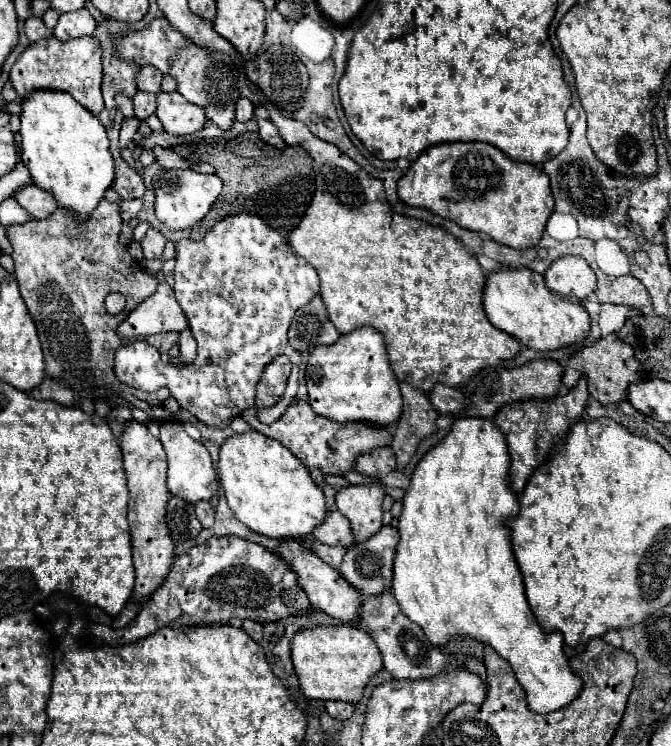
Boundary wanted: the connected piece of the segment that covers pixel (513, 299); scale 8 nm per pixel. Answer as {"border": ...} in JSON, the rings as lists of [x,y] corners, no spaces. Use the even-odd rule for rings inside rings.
{"border":[[[503,264],[487,274],[483,308],[495,328],[509,332],[523,346],[535,350],[555,350],[561,346],[571,346],[587,336],[591,322],[587,310],[579,302],[551,292],[545,286],[543,276],[531,272],[529,268],[503,268]]]}

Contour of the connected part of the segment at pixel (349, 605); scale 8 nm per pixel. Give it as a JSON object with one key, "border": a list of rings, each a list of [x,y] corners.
{"border":[[[279,540],[277,542],[277,556],[285,560],[285,564],[297,574],[299,586],[303,588],[303,592],[307,594],[309,602],[313,608],[327,612],[333,618],[341,618],[345,622],[357,620],[359,618],[359,602],[361,602],[361,594],[351,588],[351,584],[347,584],[347,580],[333,570],[331,566],[327,566],[307,544],[305,540]]]}

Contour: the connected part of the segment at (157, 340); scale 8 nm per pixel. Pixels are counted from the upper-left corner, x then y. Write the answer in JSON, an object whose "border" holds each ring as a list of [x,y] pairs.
{"border":[[[169,332],[169,334],[157,334],[157,336],[149,336],[145,338],[145,342],[153,344],[161,354],[169,352],[171,346],[175,346],[179,342],[179,334],[177,332]]]}

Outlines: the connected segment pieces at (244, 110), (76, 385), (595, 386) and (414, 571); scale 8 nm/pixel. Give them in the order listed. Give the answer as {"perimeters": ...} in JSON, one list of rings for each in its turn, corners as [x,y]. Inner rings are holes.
{"perimeters":[[[[239,98],[235,102],[235,118],[241,122],[247,122],[249,118],[253,118],[253,104],[249,98]]],[[[101,200],[95,212],[87,216],[87,220],[79,220],[75,212],[67,208],[57,208],[49,218],[45,220],[29,220],[23,224],[7,226],[7,238],[13,246],[13,262],[15,262],[15,280],[19,284],[21,296],[29,308],[29,314],[33,316],[33,322],[39,332],[39,340],[45,354],[45,368],[47,374],[53,378],[63,378],[75,392],[83,396],[91,396],[93,400],[109,400],[117,396],[121,390],[125,396],[133,396],[139,400],[145,400],[147,404],[163,404],[169,398],[167,388],[159,388],[159,392],[143,392],[137,388],[123,386],[113,370],[113,356],[117,352],[119,338],[115,334],[115,328],[119,324],[119,316],[125,316],[131,312],[143,298],[151,296],[159,284],[155,274],[149,274],[141,270],[137,260],[131,258],[127,246],[119,240],[121,232],[121,214],[119,214],[119,202]],[[111,292],[121,292],[127,298],[127,304],[123,312],[111,316],[105,310],[105,298]]],[[[609,334],[589,346],[583,346],[567,360],[563,368],[563,384],[567,388],[573,388],[581,376],[587,376],[589,392],[593,398],[597,398],[601,404],[617,404],[625,400],[627,386],[641,380],[641,366],[633,356],[633,348],[629,344],[623,344],[617,334]]],[[[465,416],[465,418],[459,418],[455,420],[455,424],[451,426],[449,434],[439,440],[421,460],[419,464],[415,466],[413,470],[413,476],[411,476],[411,484],[409,488],[405,490],[405,496],[403,496],[403,510],[401,510],[401,516],[399,516],[399,524],[397,524],[397,530],[399,530],[399,544],[397,544],[397,552],[395,552],[395,562],[393,562],[393,584],[391,584],[391,592],[395,594],[397,602],[401,604],[401,610],[403,614],[413,620],[415,624],[419,624],[425,632],[425,636],[431,640],[431,644],[435,646],[441,646],[445,644],[451,636],[455,634],[461,634],[461,636],[471,636],[479,642],[485,642],[489,644],[501,658],[505,658],[511,666],[513,666],[513,672],[519,680],[519,684],[525,688],[527,692],[527,702],[531,706],[533,712],[537,714],[545,714],[545,712],[553,712],[553,710],[559,710],[563,706],[567,706],[581,690],[581,678],[575,676],[569,668],[569,662],[563,654],[563,636],[561,632],[551,632],[547,634],[539,622],[535,620],[527,600],[525,600],[525,588],[523,588],[523,580],[521,580],[521,572],[515,564],[515,556],[511,552],[511,542],[509,542],[509,530],[505,528],[505,518],[511,518],[511,516],[517,516],[519,512],[519,500],[517,500],[517,494],[511,490],[511,480],[509,480],[509,454],[507,454],[507,444],[505,444],[505,436],[501,432],[501,428],[493,422],[493,420],[487,420],[487,418],[473,418],[473,416]]]]}

